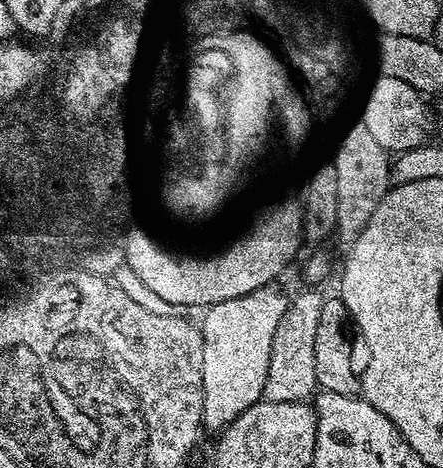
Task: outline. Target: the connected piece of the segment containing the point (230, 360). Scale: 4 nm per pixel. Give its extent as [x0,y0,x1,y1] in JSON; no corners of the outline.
[201,288,288,431]

